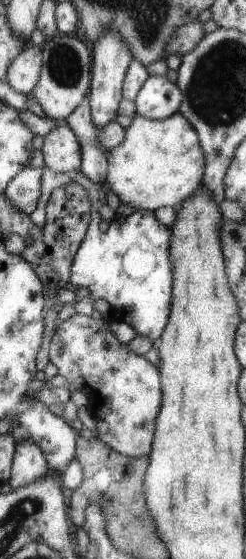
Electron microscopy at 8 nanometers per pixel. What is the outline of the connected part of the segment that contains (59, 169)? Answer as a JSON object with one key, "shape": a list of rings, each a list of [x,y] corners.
{"shape":[[[67,126],[53,127],[43,138],[43,162],[55,173],[67,173],[80,167],[79,141]]]}

